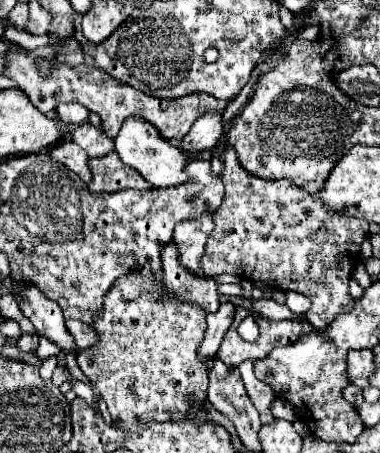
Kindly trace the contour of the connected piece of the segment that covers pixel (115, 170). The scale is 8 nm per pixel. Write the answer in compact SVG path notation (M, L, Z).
M109 153L107 157L101 159L89 159L89 169L91 169L91 183L87 185L89 191L101 193L101 191L119 191L119 189L151 189L135 169L129 165L123 165L115 153Z

